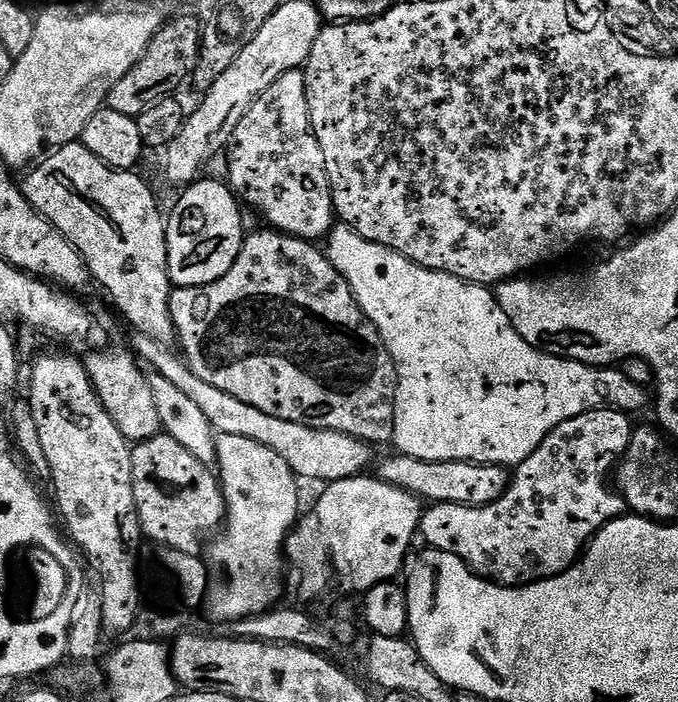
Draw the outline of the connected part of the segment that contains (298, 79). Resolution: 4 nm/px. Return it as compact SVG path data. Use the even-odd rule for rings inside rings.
M295 68L282 74L278 82L271 84L255 100L242 118L242 122L238 122L226 149L227 156L226 180L232 191L249 209L255 210L263 219L265 216L275 231L284 232L287 236L296 236L299 240L313 242L323 241L332 231L334 209L330 182L326 174L326 158L322 158L322 146L318 146L318 138L314 138L310 122L310 106L306 102L306 82L301 69Z

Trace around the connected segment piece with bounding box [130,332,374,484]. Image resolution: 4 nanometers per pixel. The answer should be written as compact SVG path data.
M136 332L133 337L130 346L135 355L149 369L152 367L151 371L155 375L166 378L166 382L171 382L177 390L182 390L182 394L187 394L201 408L202 414L206 414L210 426L220 436L250 438L250 442L258 442L274 450L274 454L278 454L278 458L282 458L282 462L286 462L286 466L290 466L290 470L301 481L320 480L319 482L333 484L342 478L358 476L369 471L368 463L372 460L374 448L367 440L359 440L345 432L311 428L298 422L274 418L271 414L265 414L264 411L249 406L247 402L234 398L234 394L226 394L226 390L218 390L218 386L202 382L202 378L198 378L198 374L190 370L188 361L177 353L176 357L169 345L141 332Z

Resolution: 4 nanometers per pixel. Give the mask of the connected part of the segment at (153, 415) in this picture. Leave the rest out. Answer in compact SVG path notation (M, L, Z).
M127 347L110 348L88 352L86 367L90 382L98 394L100 405L108 411L110 418L114 418L114 426L118 426L125 440L149 440L161 431L161 426L158 406L154 406L154 394L150 390L148 376L141 361Z

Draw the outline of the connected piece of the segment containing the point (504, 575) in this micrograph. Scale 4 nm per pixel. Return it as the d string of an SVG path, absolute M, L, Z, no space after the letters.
M613 408L590 410L562 422L542 446L515 469L506 494L492 504L471 508L461 504L432 504L420 517L419 535L429 549L462 558L473 572L505 586L534 584L571 568L581 559L586 545L612 520L625 515L624 497L610 483L620 459L632 441L633 417Z

